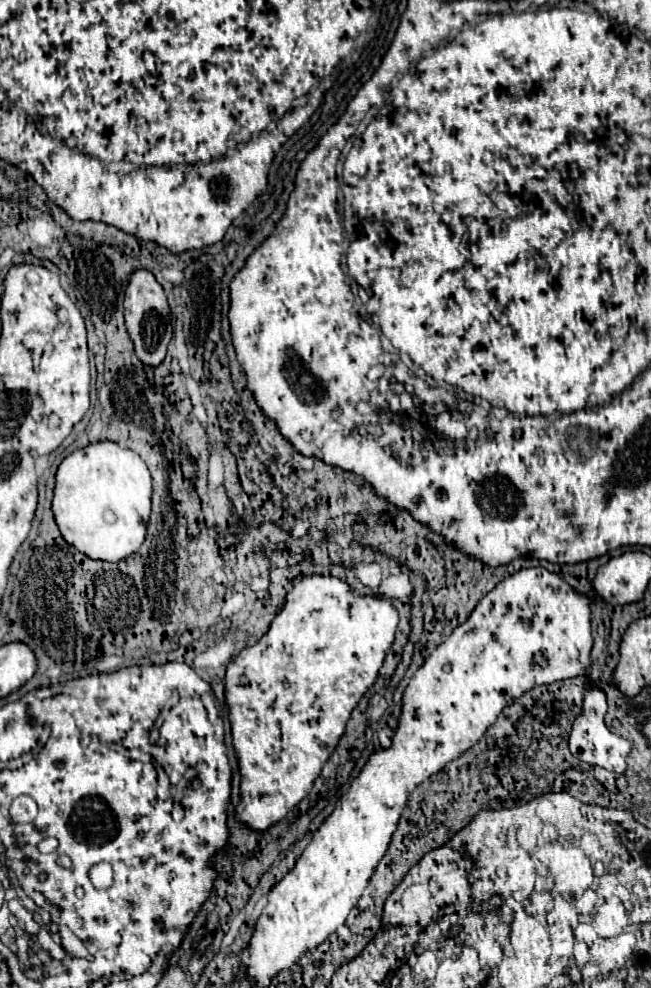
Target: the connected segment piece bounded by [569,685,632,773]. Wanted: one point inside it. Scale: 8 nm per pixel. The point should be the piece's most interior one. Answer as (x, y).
(593, 743)

